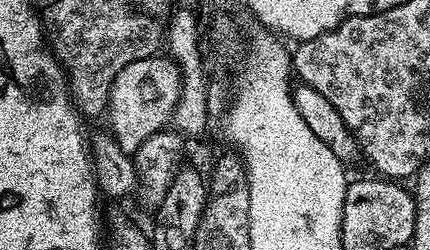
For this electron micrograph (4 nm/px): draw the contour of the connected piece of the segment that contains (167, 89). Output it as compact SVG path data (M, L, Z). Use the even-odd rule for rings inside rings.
M156 54L141 58L137 62L129 62L129 66L125 66L125 70L121 70L117 78L113 78L105 116L106 119L111 119L109 132L115 137L121 150L135 153L141 142L145 142L145 138L153 138L153 134L164 131L171 124L171 115L177 106L182 85L179 67L166 54Z

